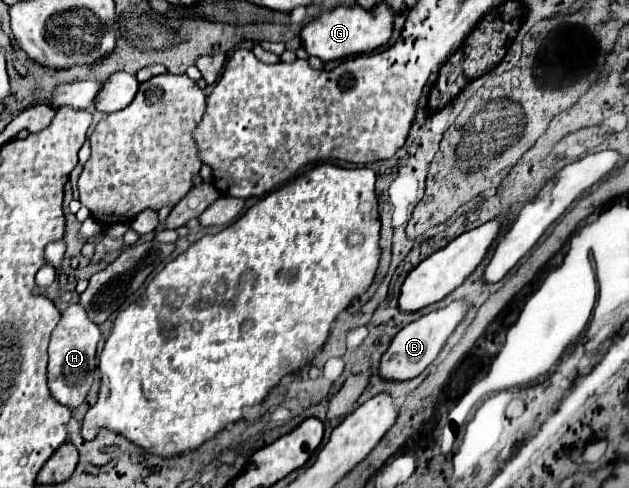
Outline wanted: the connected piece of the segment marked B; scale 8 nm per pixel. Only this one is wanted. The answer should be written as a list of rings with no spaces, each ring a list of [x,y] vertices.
[[[453,301],[445,309],[423,315],[417,321],[403,327],[393,337],[389,349],[383,353],[383,357],[379,361],[379,377],[385,381],[407,381],[407,379],[417,377],[439,355],[443,343],[453,333],[453,329],[459,325],[459,321],[463,319],[465,313],[467,313],[467,305],[463,301]]]

